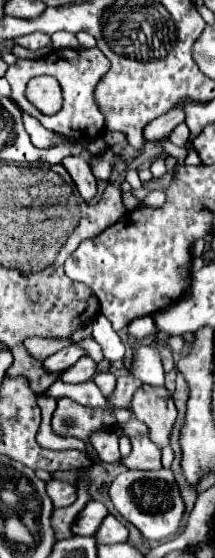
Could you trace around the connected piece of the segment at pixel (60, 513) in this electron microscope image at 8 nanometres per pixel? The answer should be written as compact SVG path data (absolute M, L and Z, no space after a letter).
M81 482L81 492L77 494L77 500L67 506L67 508L57 508L53 510L51 514L51 528L55 530L55 538L57 540L63 540L63 538L69 538L71 536L71 522L75 522L77 514L83 510L83 506L89 502L89 494L87 494L87 488L85 488L85 482Z

